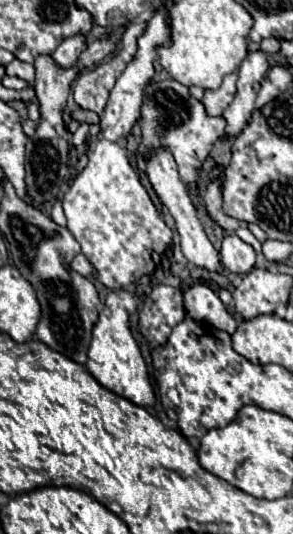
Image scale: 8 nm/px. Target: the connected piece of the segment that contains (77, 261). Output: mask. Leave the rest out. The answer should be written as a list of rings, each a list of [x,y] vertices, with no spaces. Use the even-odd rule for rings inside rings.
[[[81,253],[81,255],[77,255],[73,261],[71,261],[71,269],[75,271],[75,273],[79,273],[79,275],[95,275],[95,269],[91,267],[91,263],[87,261],[87,257]]]

